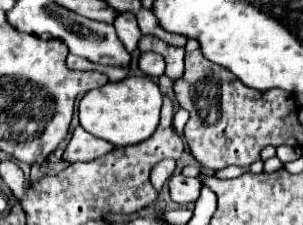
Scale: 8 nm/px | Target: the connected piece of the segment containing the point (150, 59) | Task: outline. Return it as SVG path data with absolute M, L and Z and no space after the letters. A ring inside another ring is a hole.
M153 51L141 53L139 69L149 77L161 77L165 73L165 59L159 53L153 53Z

